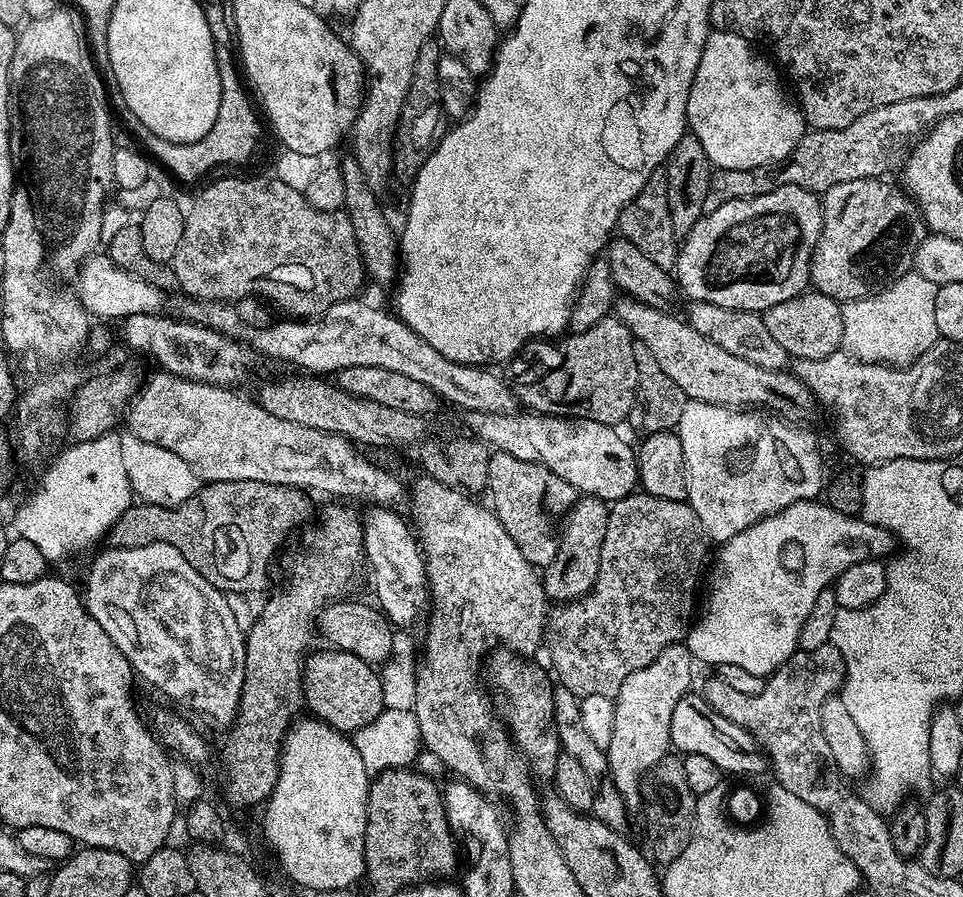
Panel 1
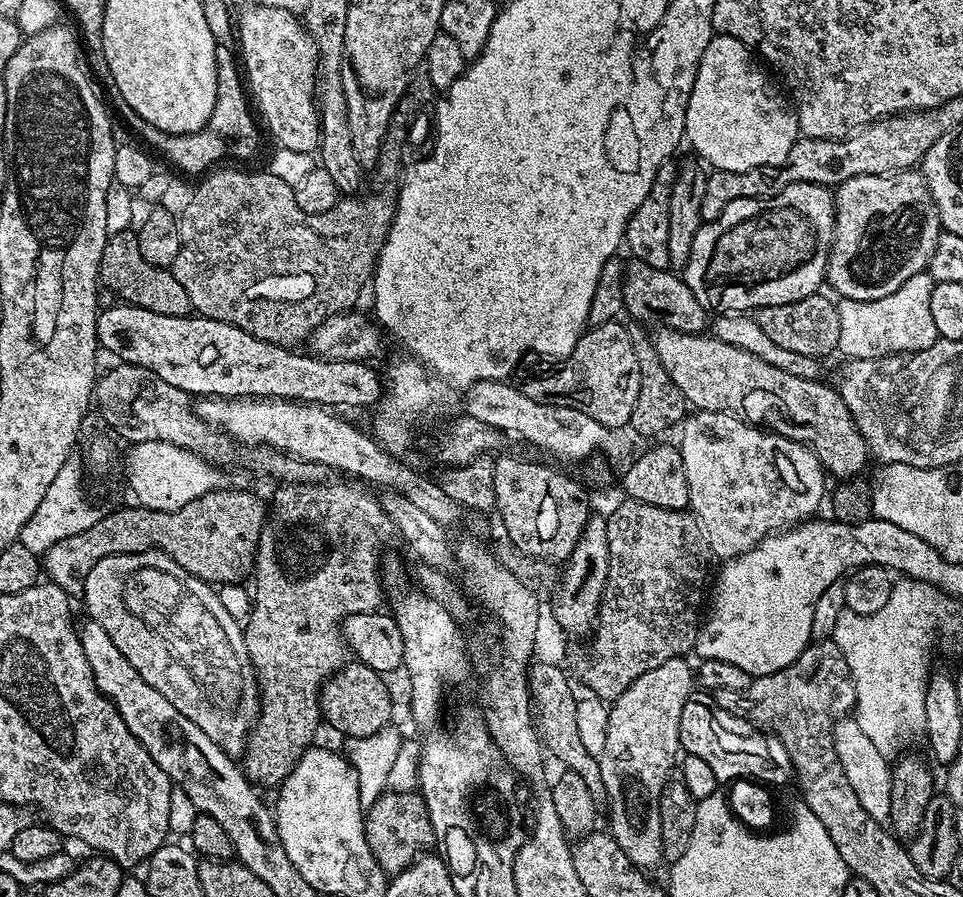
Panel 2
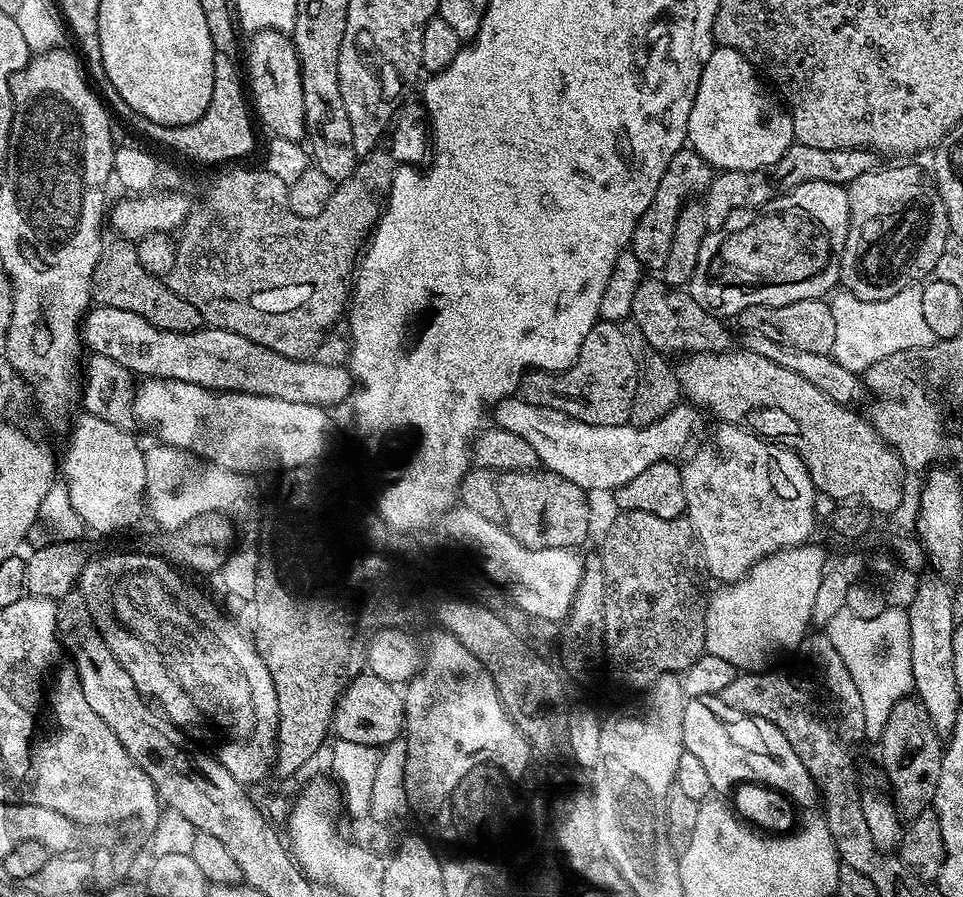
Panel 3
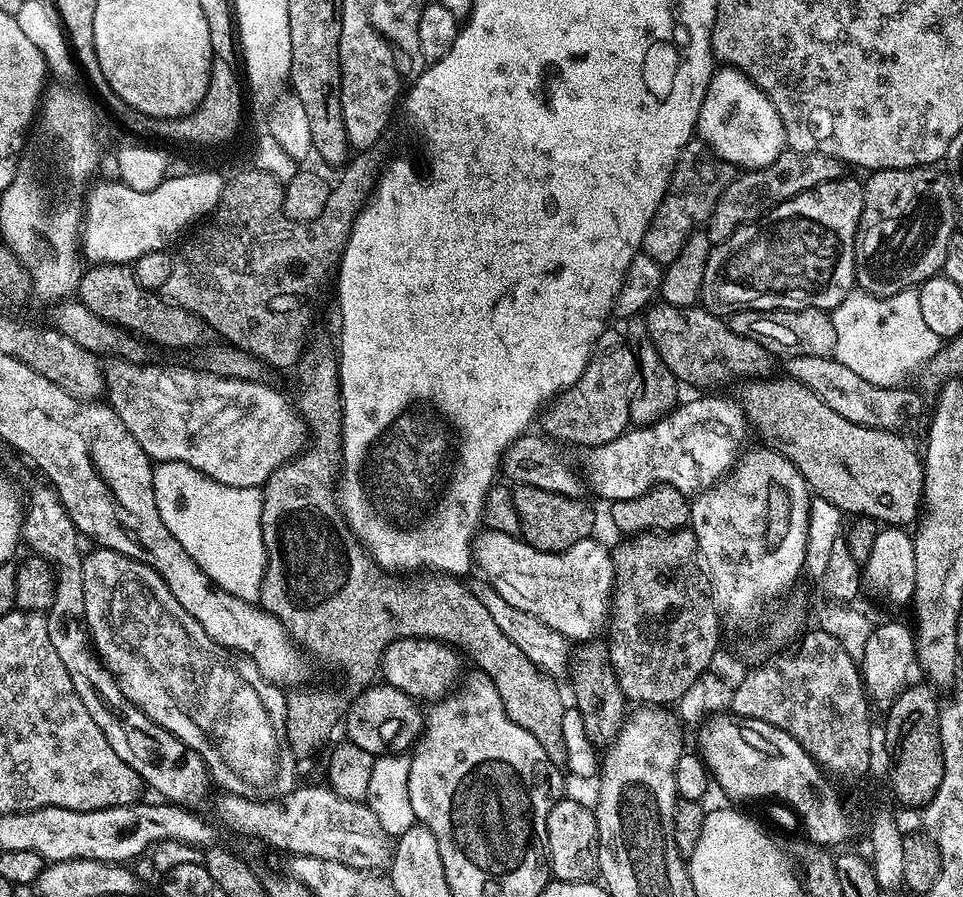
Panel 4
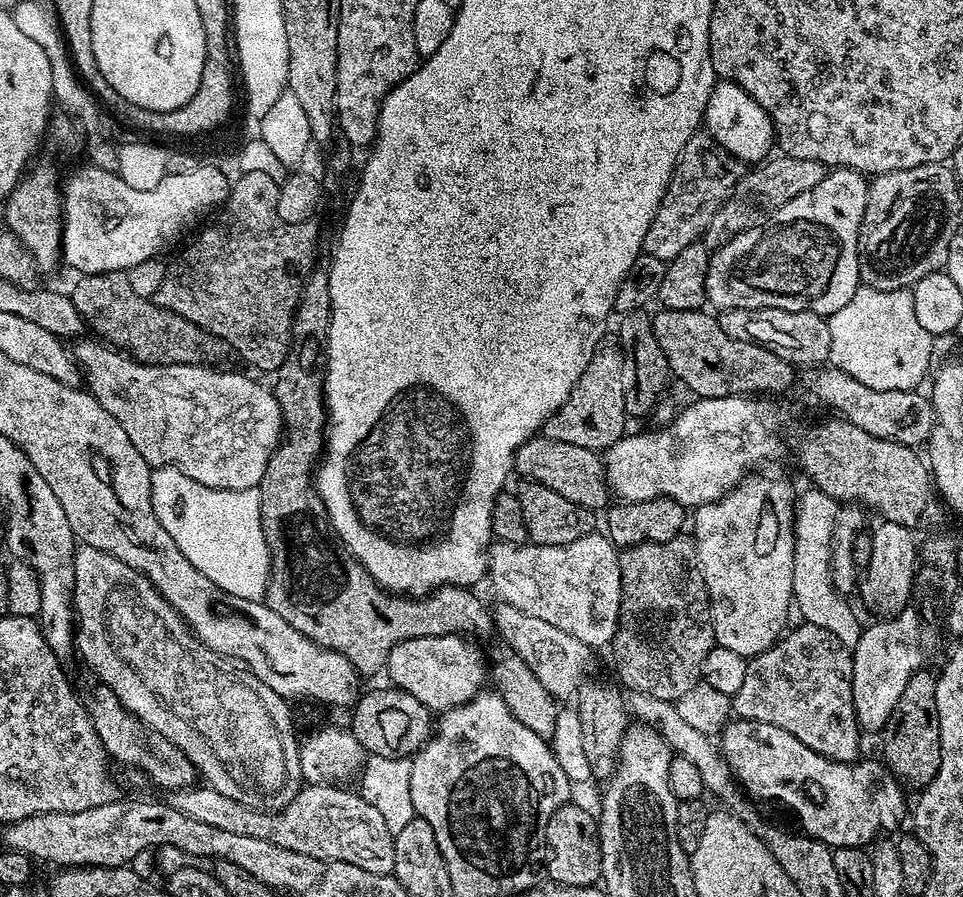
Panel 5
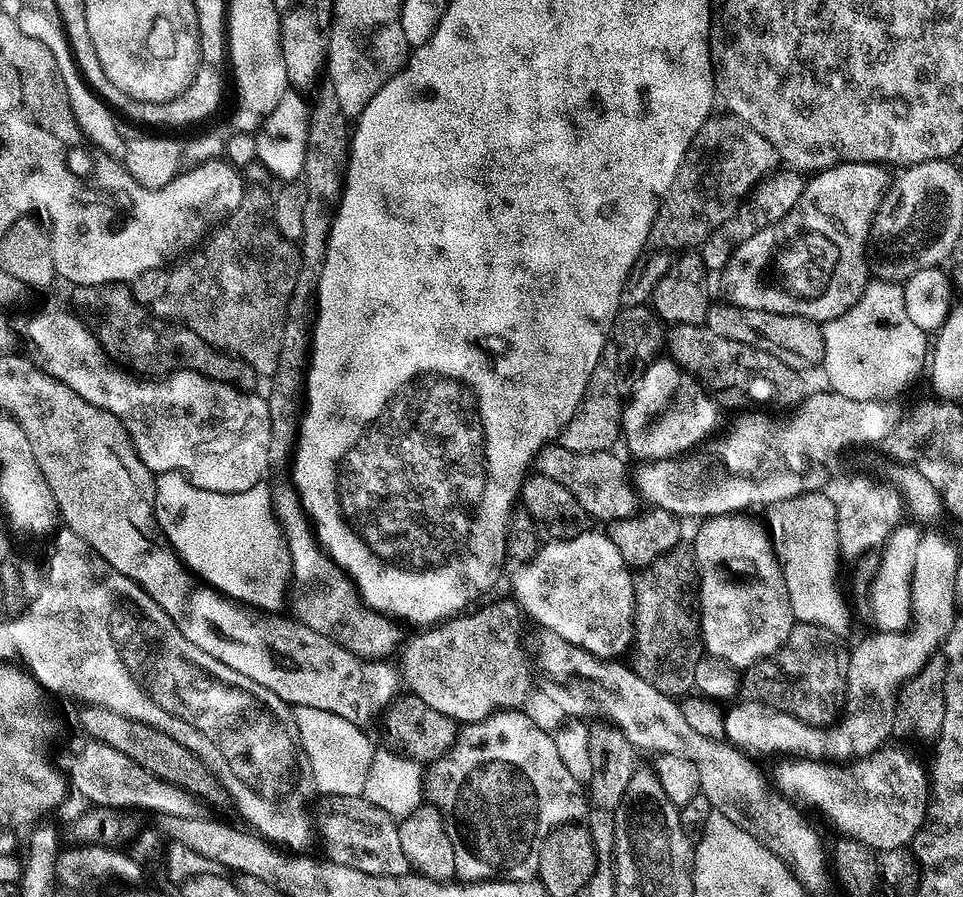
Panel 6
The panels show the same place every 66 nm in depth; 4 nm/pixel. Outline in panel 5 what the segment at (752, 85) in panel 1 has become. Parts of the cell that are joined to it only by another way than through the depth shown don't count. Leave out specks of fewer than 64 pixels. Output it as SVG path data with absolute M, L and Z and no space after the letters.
M731 78L721 79L713 86L706 102L703 127L709 136L724 147L728 155L741 162L763 161L774 148L774 125L768 112L741 84Z

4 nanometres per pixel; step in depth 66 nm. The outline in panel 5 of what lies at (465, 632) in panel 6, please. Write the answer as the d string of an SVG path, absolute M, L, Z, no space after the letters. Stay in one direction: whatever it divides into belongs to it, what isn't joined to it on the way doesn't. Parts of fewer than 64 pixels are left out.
M427 636L426 638L410 638L406 642L398 642L394 650L390 650L386 673L395 687L401 688L406 694L414 694L418 702L422 702L436 714L443 714L449 708L457 708L472 700L485 687L486 656L480 653L479 643L463 636Z

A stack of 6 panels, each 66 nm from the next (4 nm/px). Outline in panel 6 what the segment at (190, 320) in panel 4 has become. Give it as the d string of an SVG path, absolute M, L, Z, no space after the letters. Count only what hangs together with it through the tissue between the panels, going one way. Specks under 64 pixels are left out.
M127 283L81 284L73 287L71 291L73 304L71 307L75 315L79 316L84 325L95 334L105 352L117 364L133 373L144 378L152 378L169 370L183 370L197 372L223 384L236 385L242 382L242 389L245 390L257 387L255 384L258 383L258 377L247 362L239 356L221 352L210 342L198 338L194 330L185 328L182 324L153 318L149 309L139 304L132 296L131 287Z

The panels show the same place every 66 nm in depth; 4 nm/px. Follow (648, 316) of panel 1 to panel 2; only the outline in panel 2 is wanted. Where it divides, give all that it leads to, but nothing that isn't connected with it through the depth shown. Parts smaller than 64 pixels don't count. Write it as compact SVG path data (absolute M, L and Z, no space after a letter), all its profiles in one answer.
M660 328L657 333L654 336L654 343L658 358L662 358L662 366L666 366L666 374L674 378L674 386L682 390L685 401L693 409L702 412L728 412L732 416L748 421L749 424L763 426L778 433L779 436L804 444L818 457L825 473L829 477L836 476L837 481L859 477L863 473L860 471L868 462L870 463L868 442L864 440L846 403L831 383L822 384L819 379L807 380L788 374L786 370L772 366L770 362L763 361L762 358L755 357L746 350L727 345L712 334L679 332L673 328Z

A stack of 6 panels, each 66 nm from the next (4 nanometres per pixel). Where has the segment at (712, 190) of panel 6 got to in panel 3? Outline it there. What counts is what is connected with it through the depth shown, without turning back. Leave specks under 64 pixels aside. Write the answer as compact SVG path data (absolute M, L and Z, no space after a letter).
M690 146L680 148L678 154L674 154L674 158L670 158L670 162L666 166L666 174L662 174L662 182L658 182L658 190L654 190L654 202L650 202L650 206L646 206L646 214L642 214L632 235L630 249L645 269L664 269L666 257L670 255L670 242L674 242L674 228L678 222L678 214L691 197L688 195L691 192L707 193L713 179L712 165L706 163Z

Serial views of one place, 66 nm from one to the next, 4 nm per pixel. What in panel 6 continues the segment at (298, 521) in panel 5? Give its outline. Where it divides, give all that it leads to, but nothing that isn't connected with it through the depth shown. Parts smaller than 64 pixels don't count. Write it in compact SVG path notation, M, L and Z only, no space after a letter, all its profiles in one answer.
M289 551L291 615L326 639L340 644L363 660L380 662L399 649L401 625L391 616L376 612L365 604L356 584L333 560L300 560L301 553Z

